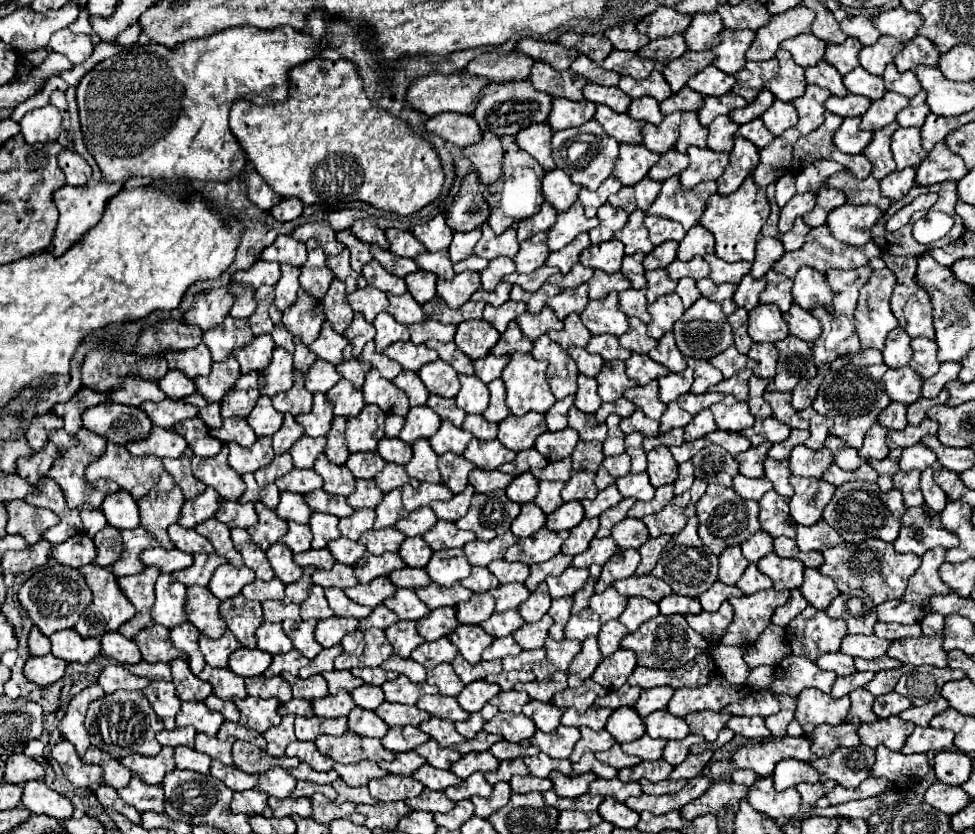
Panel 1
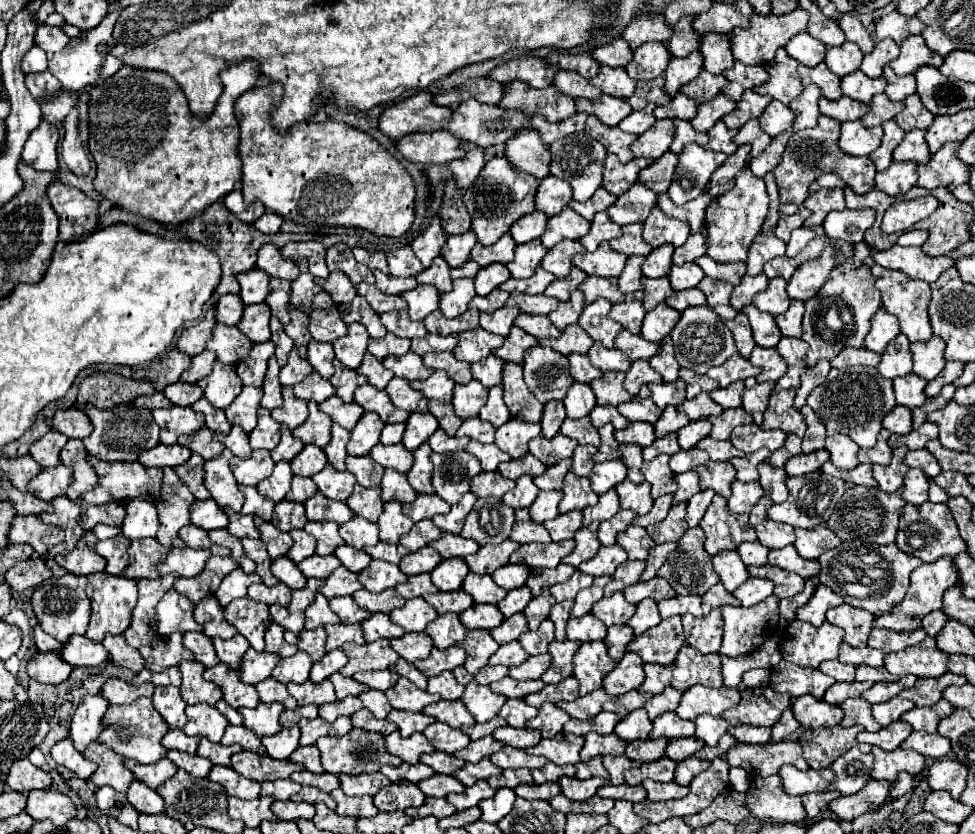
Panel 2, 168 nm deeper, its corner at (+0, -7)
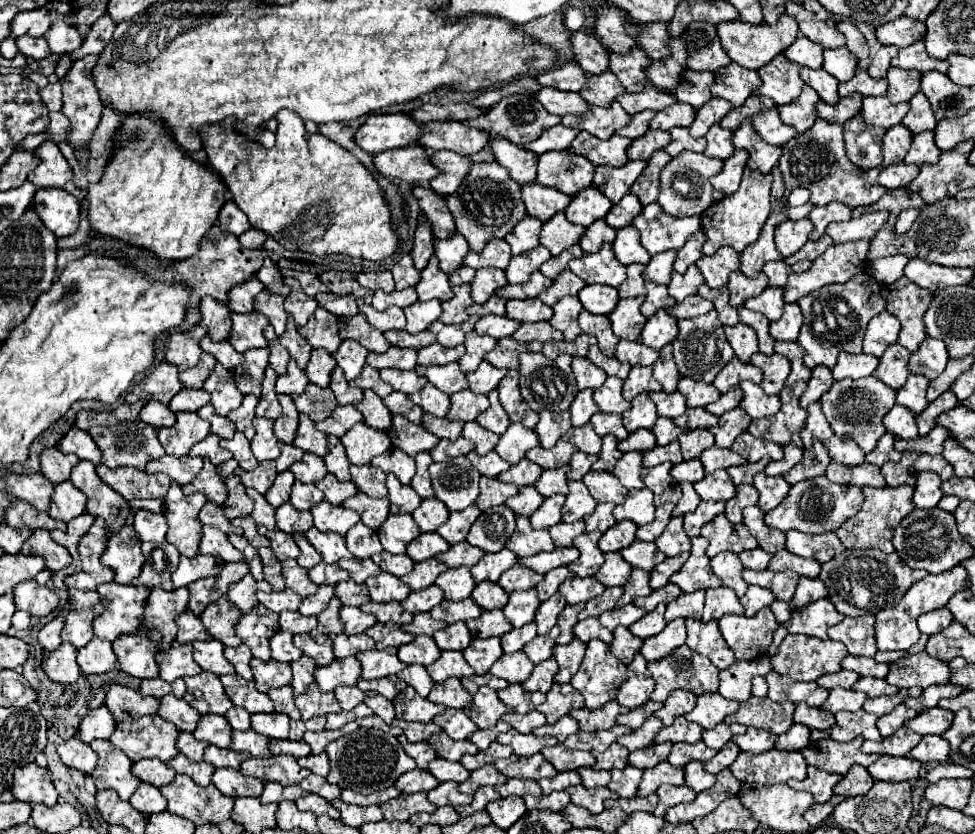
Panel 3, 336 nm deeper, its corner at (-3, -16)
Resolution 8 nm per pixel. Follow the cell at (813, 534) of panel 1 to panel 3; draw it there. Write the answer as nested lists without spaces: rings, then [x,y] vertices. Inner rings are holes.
[[[787,532],[787,550],[801,558],[811,558],[817,560],[819,564],[831,560],[833,556],[841,554],[845,546],[841,540],[835,536],[835,532],[825,532],[825,534],[803,534],[803,532]]]

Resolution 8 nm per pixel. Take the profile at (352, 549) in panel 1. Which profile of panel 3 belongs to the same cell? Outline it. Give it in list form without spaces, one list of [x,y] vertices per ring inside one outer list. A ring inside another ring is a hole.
[[[343,558],[343,560],[339,560],[339,566],[341,568],[345,568],[347,572],[349,572],[349,576],[355,580],[355,582],[359,582],[359,584],[363,584],[367,578],[371,578],[371,576],[375,576],[375,574],[379,574],[381,572],[381,568],[373,562],[373,560],[359,560],[359,558]]]

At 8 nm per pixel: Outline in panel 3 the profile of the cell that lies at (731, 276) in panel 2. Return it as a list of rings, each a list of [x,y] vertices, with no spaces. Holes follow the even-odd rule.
[[[721,248],[715,256],[703,256],[697,260],[697,268],[711,288],[725,288],[729,284],[729,274],[741,270],[739,254],[731,248]]]

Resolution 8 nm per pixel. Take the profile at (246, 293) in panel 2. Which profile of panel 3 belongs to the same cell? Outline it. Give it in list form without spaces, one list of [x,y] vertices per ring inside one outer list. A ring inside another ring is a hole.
[[[251,278],[251,280],[245,280],[237,286],[231,288],[229,292],[229,308],[233,312],[253,312],[255,310],[255,296],[263,290],[265,286],[259,284],[257,278]]]

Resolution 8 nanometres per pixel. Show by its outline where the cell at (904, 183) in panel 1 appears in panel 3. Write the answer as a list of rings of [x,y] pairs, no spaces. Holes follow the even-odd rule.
[[[891,164],[881,168],[881,174],[877,178],[877,182],[887,188],[887,190],[895,190],[895,188],[907,188],[919,174],[919,166],[915,164]]]

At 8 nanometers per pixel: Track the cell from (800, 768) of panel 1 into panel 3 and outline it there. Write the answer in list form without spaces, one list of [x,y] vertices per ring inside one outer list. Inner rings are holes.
[[[809,766],[807,770],[807,778],[803,782],[795,782],[795,780],[789,780],[787,784],[795,790],[805,790],[805,792],[811,792],[815,802],[827,802],[831,796],[833,796],[833,788],[835,784],[841,780],[843,776],[839,774],[829,774],[829,772],[823,772],[823,770],[817,770],[813,766]]]

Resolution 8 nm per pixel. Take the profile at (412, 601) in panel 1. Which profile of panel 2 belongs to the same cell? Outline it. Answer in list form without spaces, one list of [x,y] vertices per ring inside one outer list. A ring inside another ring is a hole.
[[[422,597],[416,599],[408,599],[404,607],[394,609],[390,613],[390,619],[404,627],[404,631],[424,631],[428,623],[432,623],[438,617],[436,609],[432,605],[428,605]]]

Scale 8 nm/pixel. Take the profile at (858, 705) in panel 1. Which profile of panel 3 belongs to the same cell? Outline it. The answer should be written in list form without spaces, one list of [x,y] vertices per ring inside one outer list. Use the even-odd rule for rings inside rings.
[[[865,710],[857,712],[837,712],[837,724],[829,730],[831,738],[837,742],[849,742],[855,736],[863,736],[865,740],[881,742],[881,734],[877,730],[877,716]]]

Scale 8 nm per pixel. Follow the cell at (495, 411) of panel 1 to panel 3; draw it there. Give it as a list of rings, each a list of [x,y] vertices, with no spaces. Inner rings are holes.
[[[497,390],[489,392],[489,402],[491,402],[491,406],[477,416],[477,422],[479,422],[485,430],[491,430],[491,432],[495,432],[495,434],[505,434],[505,430],[507,430],[507,426],[511,424],[511,420],[509,420],[507,412],[503,410],[503,406],[501,406],[501,402],[499,402]]]

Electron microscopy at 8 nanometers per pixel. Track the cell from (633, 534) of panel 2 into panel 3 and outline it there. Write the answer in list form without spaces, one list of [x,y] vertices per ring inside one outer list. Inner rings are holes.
[[[635,540],[631,546],[619,550],[619,554],[621,554],[633,568],[643,568],[643,570],[651,570],[651,568],[655,568],[659,562],[665,560],[665,554],[663,554],[653,542],[641,542],[641,540]]]

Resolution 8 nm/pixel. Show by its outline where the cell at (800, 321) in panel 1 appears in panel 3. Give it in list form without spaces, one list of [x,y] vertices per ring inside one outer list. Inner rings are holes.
[[[785,304],[785,314],[781,316],[781,320],[771,322],[769,334],[771,334],[775,340],[797,342],[801,326],[803,326],[803,314],[801,314],[799,304]]]

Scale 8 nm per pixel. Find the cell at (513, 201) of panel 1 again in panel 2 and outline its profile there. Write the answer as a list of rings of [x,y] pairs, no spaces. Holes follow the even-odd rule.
[[[490,157],[484,165],[484,171],[480,173],[480,179],[476,179],[476,183],[472,183],[472,187],[462,189],[462,193],[460,193],[468,213],[472,217],[472,231],[476,233],[478,243],[482,243],[482,245],[496,243],[496,239],[500,239],[514,221],[532,213],[536,209],[536,203],[534,203],[536,189],[538,189],[536,177],[514,171],[506,157]]]

